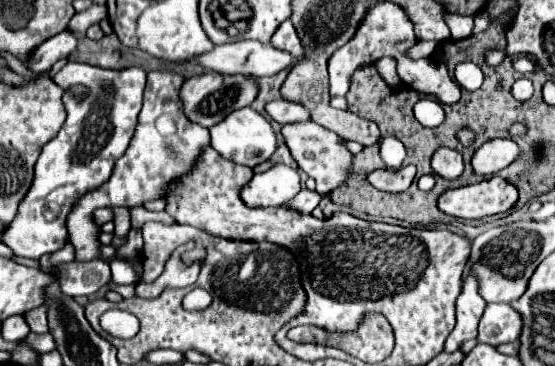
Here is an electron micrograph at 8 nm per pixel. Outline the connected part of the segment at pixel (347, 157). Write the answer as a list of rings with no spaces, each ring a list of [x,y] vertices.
[[[308,120],[308,122],[298,122],[298,124],[286,124],[282,126],[282,134],[284,140],[294,156],[294,160],[298,162],[298,166],[316,182],[316,189],[320,194],[332,192],[334,188],[338,188],[340,184],[346,182],[348,174],[350,174],[350,164],[354,160],[354,154],[346,148],[344,138],[340,138],[336,132]]]

